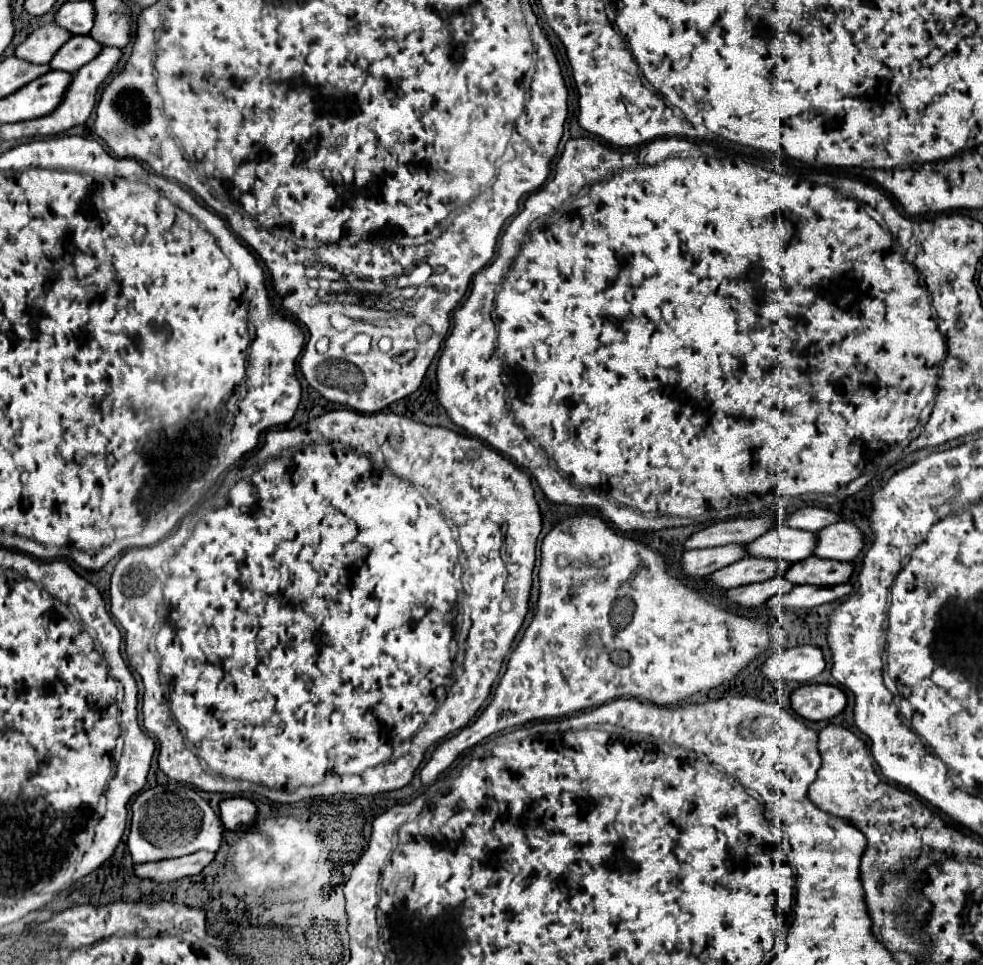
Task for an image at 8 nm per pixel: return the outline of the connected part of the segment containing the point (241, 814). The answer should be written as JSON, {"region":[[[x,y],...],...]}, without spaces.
{"region":[[[228,798],[220,804],[220,818],[226,830],[246,830],[254,826],[258,808],[248,798]]]}

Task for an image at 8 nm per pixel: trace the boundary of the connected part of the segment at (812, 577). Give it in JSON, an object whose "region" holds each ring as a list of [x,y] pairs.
{"region":[[[810,556],[802,562],[796,562],[782,574],[794,584],[814,584],[814,586],[836,586],[850,580],[854,572],[852,562],[838,562],[838,560],[826,560],[818,556]]]}

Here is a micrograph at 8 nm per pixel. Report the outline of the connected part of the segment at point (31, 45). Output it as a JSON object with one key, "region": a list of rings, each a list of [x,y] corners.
{"region":[[[46,24],[42,28],[36,28],[18,48],[16,56],[34,64],[48,64],[54,54],[60,50],[62,44],[66,44],[72,38],[72,32],[68,32],[62,26]]]}

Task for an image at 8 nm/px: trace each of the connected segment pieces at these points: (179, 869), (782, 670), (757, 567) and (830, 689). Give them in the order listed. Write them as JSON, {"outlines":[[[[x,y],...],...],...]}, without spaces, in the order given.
{"outlines":[[[[194,852],[188,856],[180,858],[170,858],[170,860],[158,860],[158,862],[146,862],[146,864],[136,864],[134,872],[140,878],[150,878],[156,882],[166,882],[166,880],[178,880],[184,876],[194,876],[200,874],[212,860],[214,852]]],[[[804,644],[786,648],[768,658],[762,672],[768,680],[796,680],[810,682],[826,668],[824,654],[818,646]]],[[[742,558],[718,572],[714,572],[710,578],[722,586],[722,588],[736,588],[746,584],[756,584],[762,580],[776,578],[784,568],[788,568],[788,562],[778,562],[772,558]]],[[[804,684],[792,694],[792,708],[806,720],[830,720],[846,708],[846,694],[830,684]]]]}

